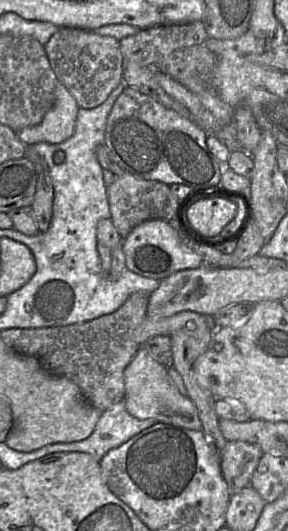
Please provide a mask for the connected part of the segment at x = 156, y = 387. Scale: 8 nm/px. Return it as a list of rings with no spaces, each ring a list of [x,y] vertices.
[[[139,347],[135,356],[124,370],[125,395],[123,400],[127,412],[139,419],[155,419],[188,430],[201,431],[202,424],[192,401],[181,395],[172,385],[168,369],[155,361],[148,352]]]

